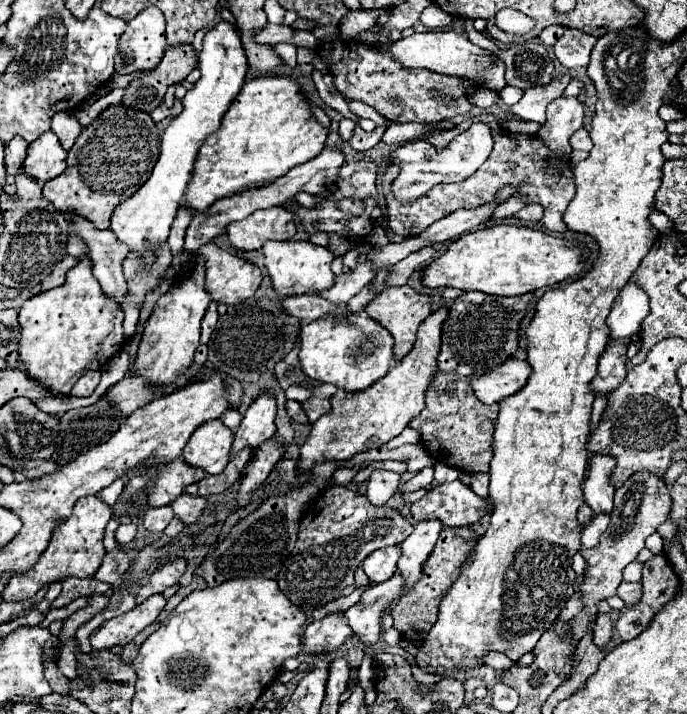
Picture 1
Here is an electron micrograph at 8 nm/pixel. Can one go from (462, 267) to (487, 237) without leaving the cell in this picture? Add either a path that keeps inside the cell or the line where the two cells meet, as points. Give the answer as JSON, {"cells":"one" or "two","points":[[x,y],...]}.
{"cells":"one","points":[[460,265]]}

